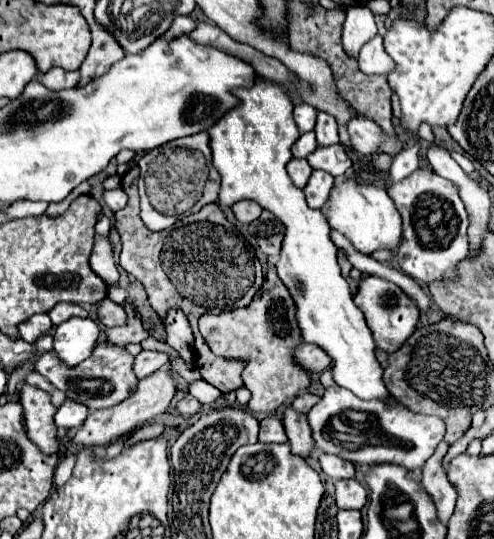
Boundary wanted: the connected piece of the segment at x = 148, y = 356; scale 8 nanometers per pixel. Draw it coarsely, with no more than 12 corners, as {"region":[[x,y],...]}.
{"region":[[141,350],[133,360],[137,378],[159,370],[169,356]]}

